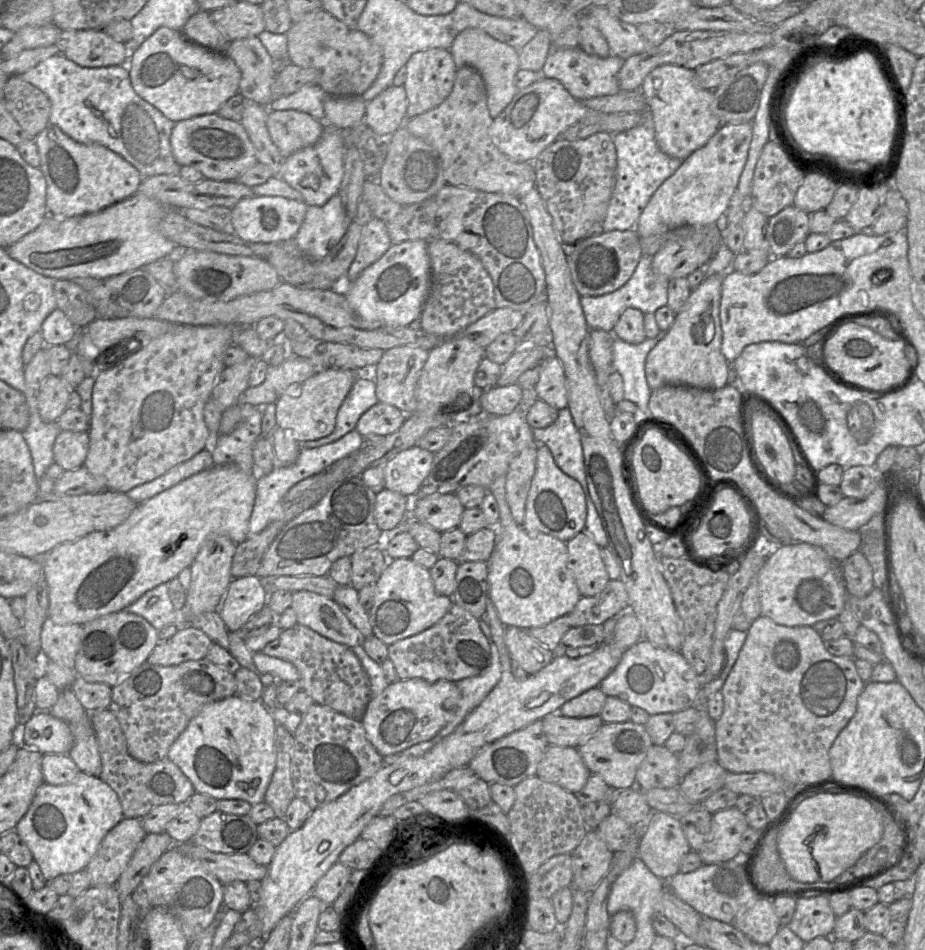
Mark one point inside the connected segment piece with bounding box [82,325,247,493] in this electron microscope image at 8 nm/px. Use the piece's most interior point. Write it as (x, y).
(147, 417)

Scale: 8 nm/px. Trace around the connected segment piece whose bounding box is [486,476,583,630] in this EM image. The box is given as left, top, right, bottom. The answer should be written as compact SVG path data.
M505 476L497 478L487 490L495 497L499 507L496 544L486 563L488 566L488 596L496 608L500 621L505 626L530 630L543 627L563 615L569 615L583 596L568 568L567 542L545 533L529 534L515 521L506 499Z

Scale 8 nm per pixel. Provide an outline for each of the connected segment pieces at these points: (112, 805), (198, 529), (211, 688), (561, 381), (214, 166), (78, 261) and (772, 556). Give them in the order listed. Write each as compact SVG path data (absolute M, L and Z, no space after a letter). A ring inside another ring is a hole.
M80 771L74 780L64 785L43 783L38 788L28 811L16 825L15 831L30 849L33 860L37 862L48 881L61 874L74 874L85 869L106 834L124 818L116 792L100 777Z
M234 465L215 466L199 472L177 485L159 493L158 495L139 503L131 514L119 525L114 528L92 532L73 541L64 542L55 546L41 560L42 568L44 568L44 576L48 587L49 607L48 617L56 624L80 624L83 625L100 616L119 612L141 597L148 590L153 589L162 583L168 583L170 580L177 578L178 574L187 567L190 567L199 552L204 541L212 534L225 535L229 537L235 544L244 542L248 538L248 523L253 509L256 496L256 475L250 472L244 472Z
M205 658L185 661L171 666L160 666L144 662L112 688L112 700L109 709L121 725L126 737L129 754L140 762L153 763L168 758L171 745L203 706L235 694L235 674L213 664Z
M547 356L540 363L540 377L534 386L538 399L557 410L568 407L564 368L556 356Z
M216 113L174 123L170 145L180 166L192 166L208 180L236 181L257 163L254 146L241 123L222 118Z
M135 193L96 213L70 218L46 217L35 230L9 246L6 251L12 259L53 280L106 280L142 269L173 253L177 245L159 231L159 223L167 211L168 207L158 201Z
M792 542L790 544L776 545L769 553L764 564L757 573L757 583L759 587L759 597L761 604L761 615L769 617L775 623L784 626L813 626L815 623L830 618L838 617L846 607L847 591L842 580L842 562L831 557L823 548L806 542Z

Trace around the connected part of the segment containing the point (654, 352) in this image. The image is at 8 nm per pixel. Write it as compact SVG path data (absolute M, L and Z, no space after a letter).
M724 274L708 276L691 294L666 336L649 352L646 380L650 389L684 385L701 389L720 389L728 385L729 362L721 352L720 302Z

